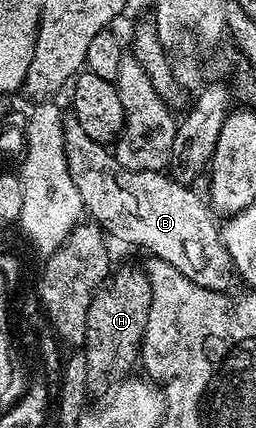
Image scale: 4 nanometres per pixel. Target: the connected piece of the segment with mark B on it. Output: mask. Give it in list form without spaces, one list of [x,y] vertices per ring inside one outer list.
[[[70,118],[64,124],[64,150],[68,158],[68,174],[72,174],[72,182],[76,190],[80,190],[82,207],[88,213],[89,219],[99,225],[102,230],[113,235],[126,244],[135,244],[138,248],[150,248],[151,257],[168,262],[180,270],[180,274],[192,279],[204,289],[227,293],[236,281],[236,273],[228,254],[226,245],[222,241],[221,227],[216,222],[217,215],[213,207],[190,188],[185,188],[178,180],[166,176],[170,174],[143,174],[133,172],[120,162],[116,162],[113,151],[107,145],[96,142],[84,134],[84,126]]]

